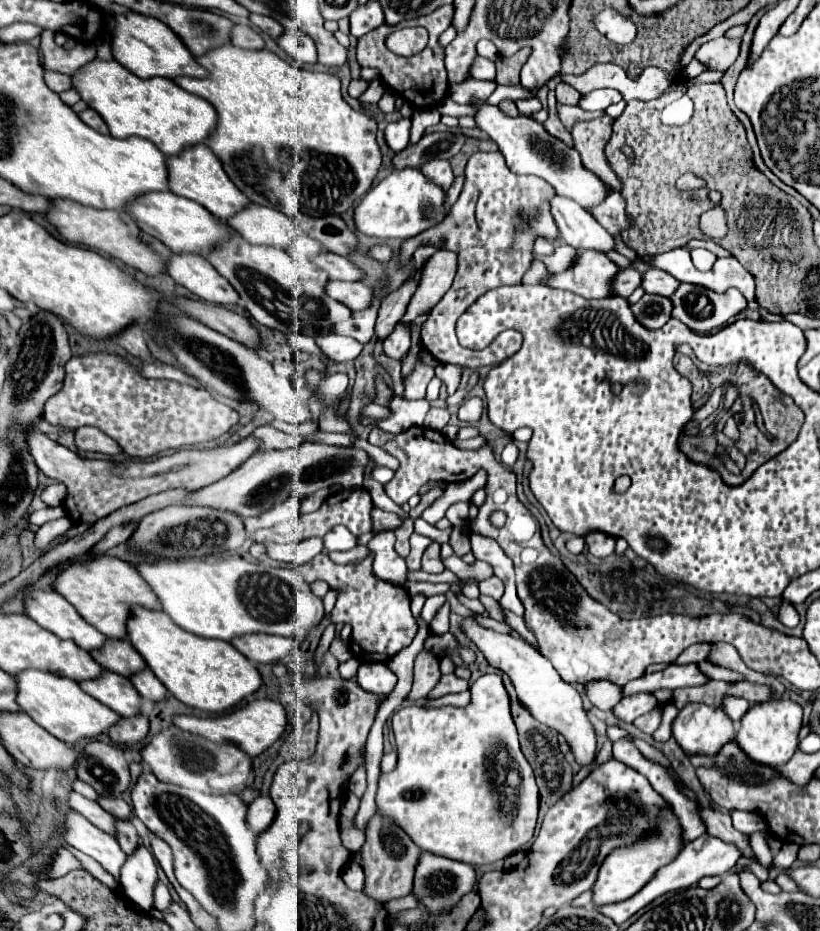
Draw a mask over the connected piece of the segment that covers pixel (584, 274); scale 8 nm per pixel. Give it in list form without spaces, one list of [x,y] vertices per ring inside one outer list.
[[[577,251],[577,263],[569,271],[555,273],[547,285],[573,291],[585,299],[605,299],[605,297],[615,297],[611,283],[617,277],[617,273],[619,267],[607,255],[597,255],[597,251]]]

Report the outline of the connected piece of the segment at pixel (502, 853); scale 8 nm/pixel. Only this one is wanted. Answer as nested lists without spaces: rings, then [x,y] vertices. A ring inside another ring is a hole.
[[[481,675],[471,685],[471,703],[467,707],[401,707],[393,715],[393,727],[397,743],[397,767],[391,773],[379,777],[375,803],[379,815],[393,819],[419,849],[469,865],[489,865],[509,857],[533,837],[539,809],[539,791],[533,769],[519,749],[517,727],[511,717],[511,701],[501,675]],[[497,743],[505,743],[505,747],[509,747],[509,755],[513,755],[521,767],[517,819],[505,819],[505,815],[501,815],[501,807],[497,807],[497,791],[489,787],[489,775],[485,775],[485,755],[489,755]]]

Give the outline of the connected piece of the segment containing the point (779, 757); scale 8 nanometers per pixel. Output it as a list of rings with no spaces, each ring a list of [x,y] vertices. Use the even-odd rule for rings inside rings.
[[[771,699],[771,701],[755,703],[741,719],[741,727],[737,731],[737,743],[741,743],[741,749],[753,761],[781,767],[793,757],[797,749],[801,719],[803,719],[803,709],[793,699]]]

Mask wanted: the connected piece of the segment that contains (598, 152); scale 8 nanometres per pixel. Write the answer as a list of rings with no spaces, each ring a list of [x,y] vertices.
[[[597,117],[591,121],[577,121],[573,125],[573,141],[577,151],[581,153],[581,159],[585,167],[589,167],[593,173],[597,173],[613,191],[621,191],[623,183],[613,171],[613,167],[607,161],[605,145],[611,139],[611,117]]]

